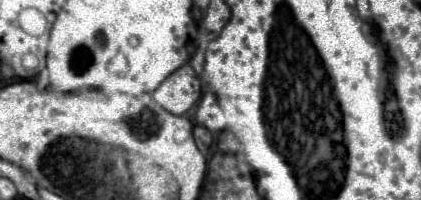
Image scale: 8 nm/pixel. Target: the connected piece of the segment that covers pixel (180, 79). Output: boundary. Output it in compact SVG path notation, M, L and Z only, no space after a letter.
M191 66L177 68L155 92L153 98L171 114L189 112L201 98L201 82Z

